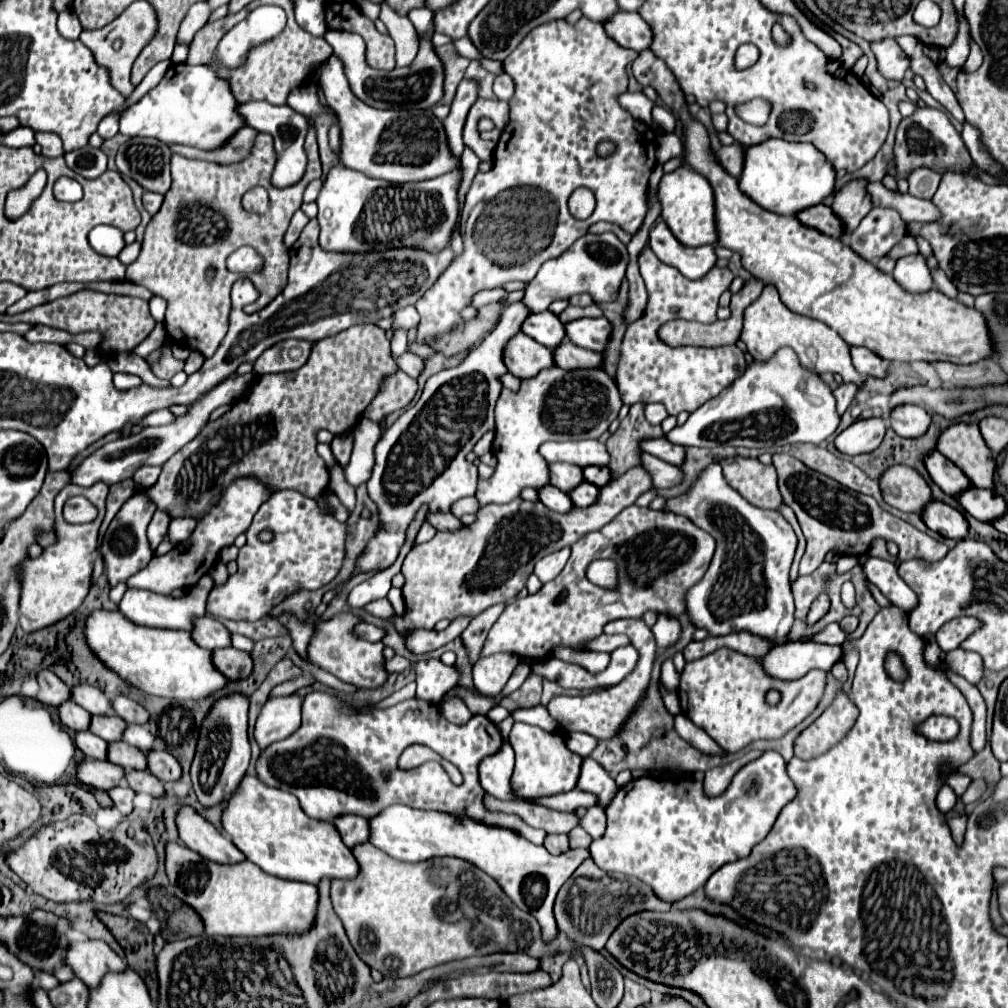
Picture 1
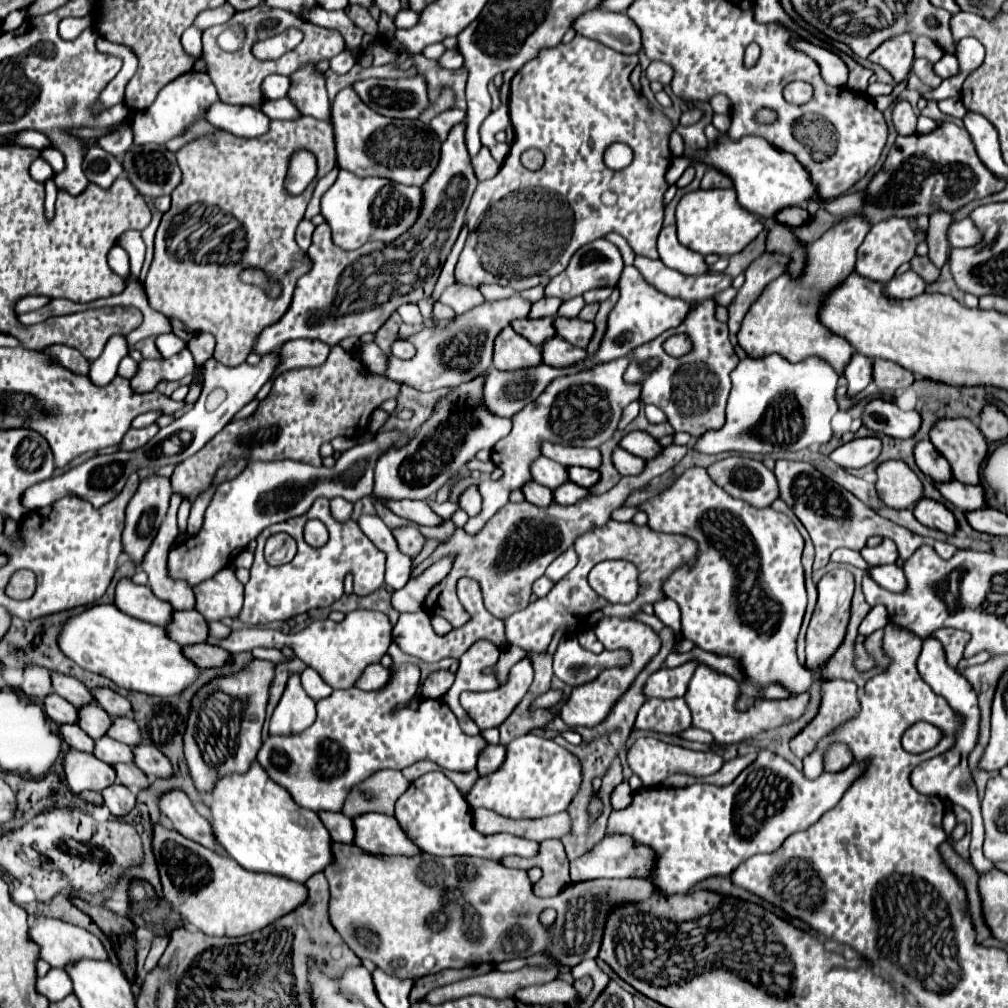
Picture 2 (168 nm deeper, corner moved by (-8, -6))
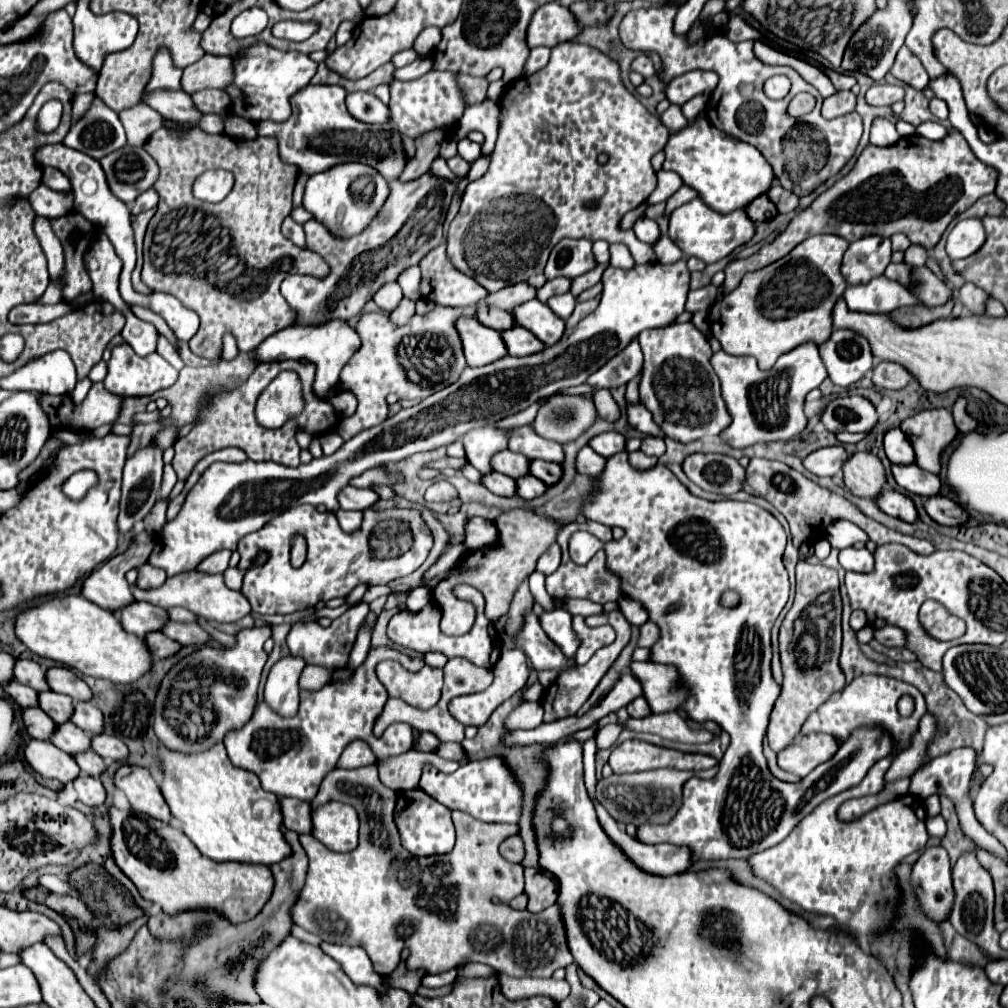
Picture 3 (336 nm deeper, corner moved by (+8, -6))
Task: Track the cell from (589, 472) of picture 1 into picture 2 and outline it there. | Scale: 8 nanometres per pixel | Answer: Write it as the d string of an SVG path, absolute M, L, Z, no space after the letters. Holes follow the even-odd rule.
M568 467L568 473L572 473L572 481L580 487L592 489L592 485L596 485L600 481L600 471L594 469L586 469L586 467Z

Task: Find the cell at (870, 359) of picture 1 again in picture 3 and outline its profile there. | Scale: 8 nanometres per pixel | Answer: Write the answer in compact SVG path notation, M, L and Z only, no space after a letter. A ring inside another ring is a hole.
M882 361L872 371L872 383L882 389L902 389L910 383L910 379L912 379L912 373L892 361Z

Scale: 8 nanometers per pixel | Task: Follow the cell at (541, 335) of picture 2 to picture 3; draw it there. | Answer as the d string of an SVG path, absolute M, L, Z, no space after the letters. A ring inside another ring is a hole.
M478 305L476 309L476 317L482 325L486 327L492 327L496 331L504 331L504 329L510 329L514 325L512 321L512 313L504 311L504 309L498 309L498 307L488 307L488 305Z

